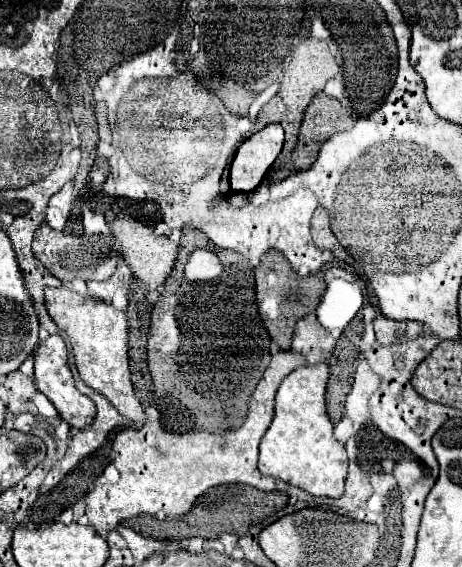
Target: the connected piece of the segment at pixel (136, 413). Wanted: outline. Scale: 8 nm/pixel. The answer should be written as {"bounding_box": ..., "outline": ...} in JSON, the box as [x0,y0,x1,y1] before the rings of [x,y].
{"bounding_box":[44,289,147,429],"outline":[[[44,289],[44,291],[46,291],[46,309],[48,309],[52,321],[70,337],[74,363],[80,373],[80,379],[88,387],[96,389],[96,393],[104,395],[120,411],[120,415],[128,417],[134,423],[134,427],[140,429],[144,423],[144,413],[142,413],[142,405],[134,393],[135,371],[138,367],[129,363],[132,380],[130,381],[128,361],[124,359],[126,357],[124,347],[138,345],[140,349],[145,349],[147,343],[130,343],[126,311],[116,311],[108,303],[102,303],[102,301],[96,301],[90,297],[82,297],[68,289]]]}

